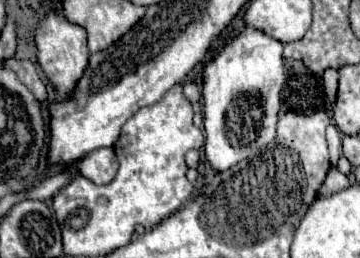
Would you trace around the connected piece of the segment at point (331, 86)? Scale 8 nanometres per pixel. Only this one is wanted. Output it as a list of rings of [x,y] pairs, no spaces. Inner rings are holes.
[[[327,69],[323,73],[323,83],[325,83],[325,95],[329,101],[335,101],[337,87],[339,87],[339,73],[335,69]]]

